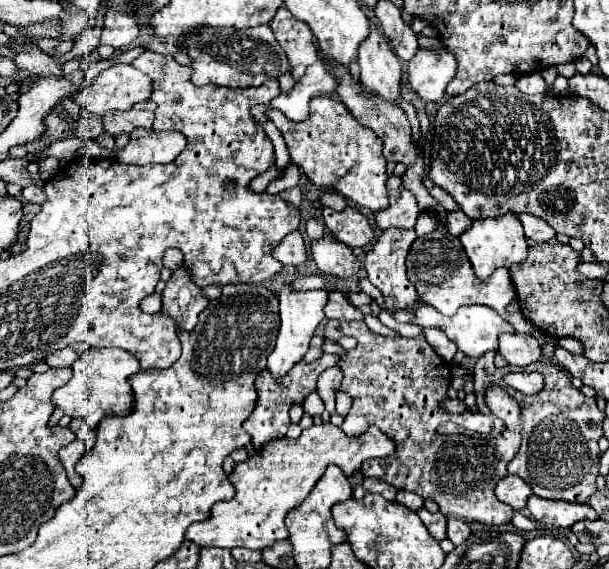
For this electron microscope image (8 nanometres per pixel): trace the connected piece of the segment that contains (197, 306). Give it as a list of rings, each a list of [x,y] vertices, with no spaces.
[[[188,266],[172,270],[172,276],[164,288],[162,302],[162,312],[172,316],[178,322],[180,330],[186,332],[194,330],[198,314],[208,306],[208,298],[196,284],[192,284],[192,272],[188,272]]]

